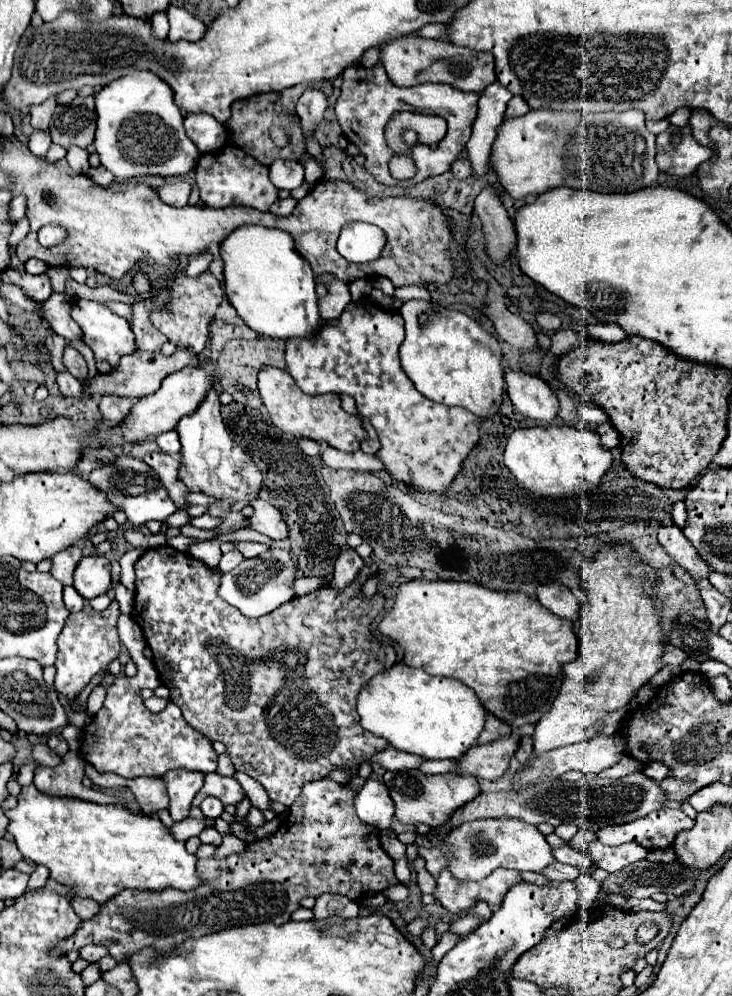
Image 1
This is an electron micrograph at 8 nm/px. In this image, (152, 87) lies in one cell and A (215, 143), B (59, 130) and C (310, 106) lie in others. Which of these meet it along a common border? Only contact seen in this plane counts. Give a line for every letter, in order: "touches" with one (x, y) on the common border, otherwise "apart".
A: touches (188, 137)
B: touches (96, 119)
C: apart

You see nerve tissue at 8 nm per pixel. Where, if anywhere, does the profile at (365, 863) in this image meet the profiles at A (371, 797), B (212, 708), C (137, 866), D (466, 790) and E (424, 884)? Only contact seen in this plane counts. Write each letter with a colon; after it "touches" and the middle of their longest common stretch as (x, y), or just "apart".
A: touches (361, 819)
B: touches (303, 786)
C: touches (161, 890)
D: apart
E: apart

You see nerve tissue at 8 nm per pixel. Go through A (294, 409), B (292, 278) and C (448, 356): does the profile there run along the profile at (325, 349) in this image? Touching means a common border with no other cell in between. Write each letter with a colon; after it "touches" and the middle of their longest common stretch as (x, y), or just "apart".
A: touches (304, 391)
B: touches (306, 336)
C: touches (413, 382)

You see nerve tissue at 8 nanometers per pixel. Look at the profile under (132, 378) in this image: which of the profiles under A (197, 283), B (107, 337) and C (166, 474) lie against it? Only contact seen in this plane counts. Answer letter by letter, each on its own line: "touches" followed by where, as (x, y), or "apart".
A: touches (188, 349)
B: touches (121, 358)
C: apart

